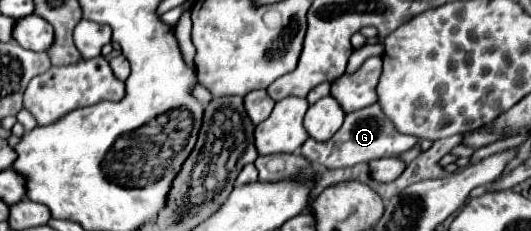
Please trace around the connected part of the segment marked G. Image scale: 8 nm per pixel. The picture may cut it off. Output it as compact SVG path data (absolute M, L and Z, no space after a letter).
M375 103L375 105L347 113L341 129L329 141L319 143L315 139L307 139L301 147L301 155L309 159L309 163L317 163L327 169L339 169L339 167L353 167L357 163L369 163L373 159L399 157L401 153L409 151L417 143L419 143L419 137L399 133L381 111L381 105Z

